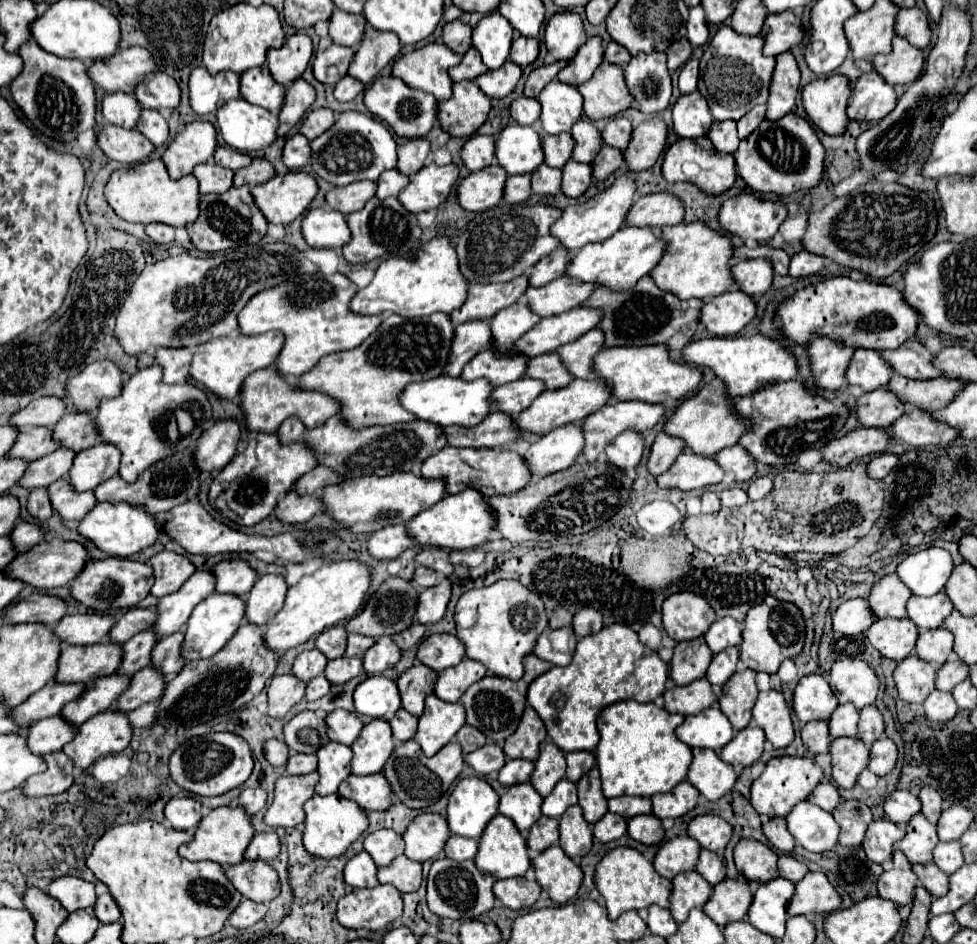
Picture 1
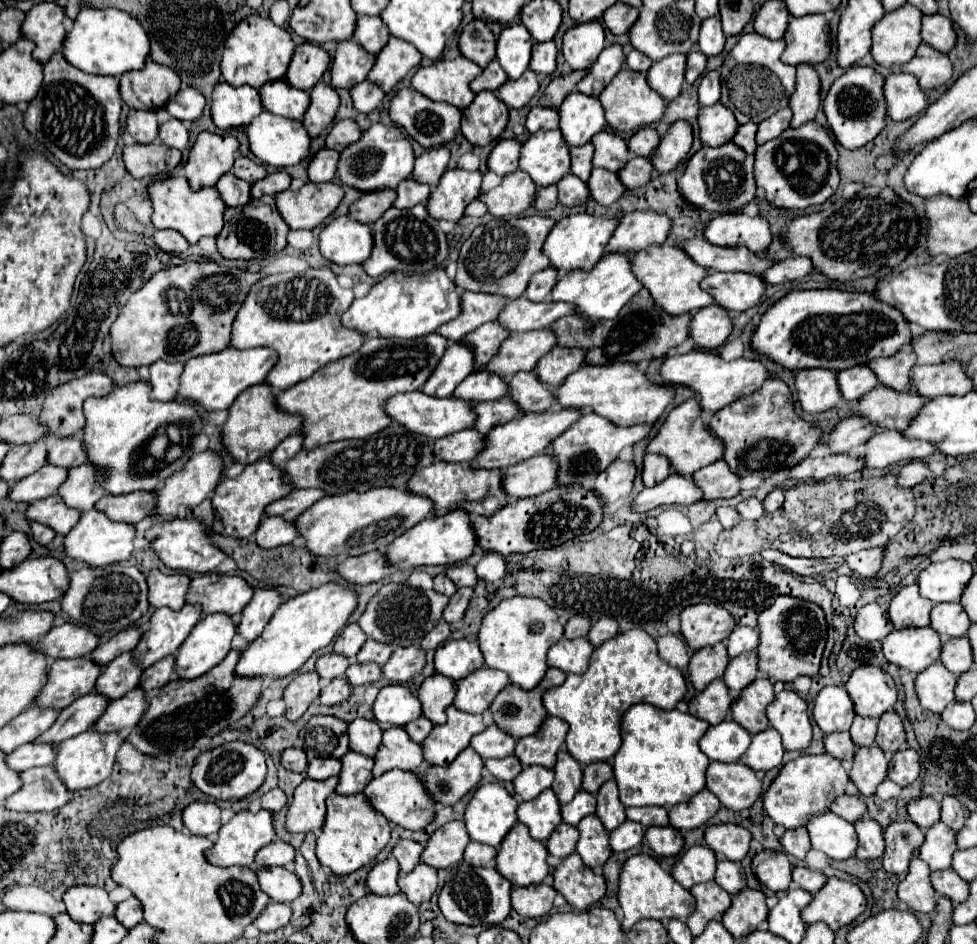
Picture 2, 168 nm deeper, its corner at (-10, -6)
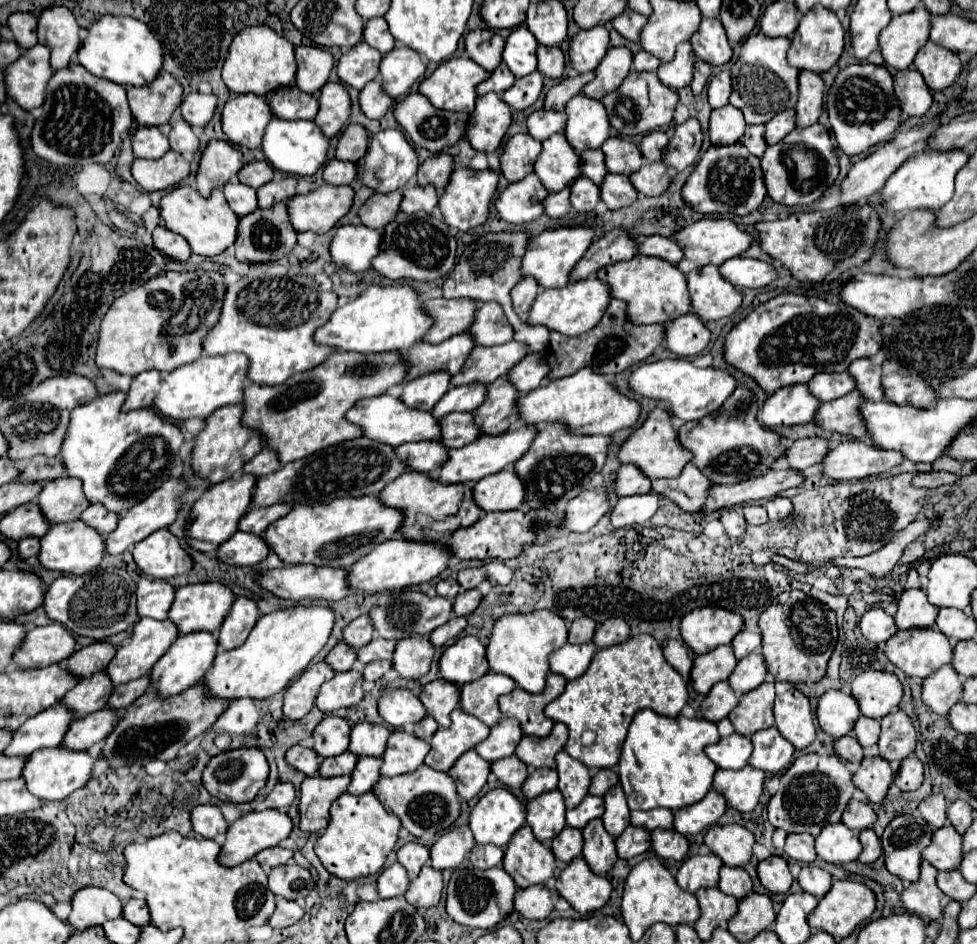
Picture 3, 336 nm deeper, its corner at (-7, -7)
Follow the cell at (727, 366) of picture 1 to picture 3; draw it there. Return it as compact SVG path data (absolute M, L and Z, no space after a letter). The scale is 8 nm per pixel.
M665 359L657 363L643 363L629 375L629 389L641 397L665 401L667 411L681 421L699 421L707 413L713 413L733 393L735 379L713 367L699 369L685 359Z

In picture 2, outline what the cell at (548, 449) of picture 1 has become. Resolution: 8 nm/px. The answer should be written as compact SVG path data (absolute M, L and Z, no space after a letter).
M540 454L504 470L502 484L514 498L538 496L558 484L560 464L554 454Z

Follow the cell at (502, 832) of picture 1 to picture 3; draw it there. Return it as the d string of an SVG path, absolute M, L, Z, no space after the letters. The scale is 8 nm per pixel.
M525 824L516 831L511 845L507 845L503 867L517 887L529 887L545 883L555 875L555 855L535 839L531 827Z

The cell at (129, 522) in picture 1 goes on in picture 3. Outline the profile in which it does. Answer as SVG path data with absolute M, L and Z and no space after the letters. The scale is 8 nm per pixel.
M71 521L67 525L51 525L51 529L41 537L39 563L49 571L83 575L83 573L89 573L89 569L95 569L103 557L105 557L103 537L95 533L95 529L87 529L83 521Z

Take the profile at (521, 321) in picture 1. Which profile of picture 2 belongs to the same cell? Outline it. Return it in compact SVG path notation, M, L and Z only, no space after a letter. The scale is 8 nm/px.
M494 320L494 322L484 324L476 332L470 332L470 336L466 336L462 340L474 346L476 362L486 366L498 354L498 350L502 346L502 342L506 340L506 336L510 336L510 330L502 328L502 324L498 320Z

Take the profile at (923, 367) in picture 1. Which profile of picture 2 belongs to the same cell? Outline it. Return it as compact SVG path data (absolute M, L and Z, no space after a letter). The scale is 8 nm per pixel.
M898 352L888 358L870 360L870 368L874 368L878 380L888 388L908 392L912 388L912 368L916 364L914 352Z

